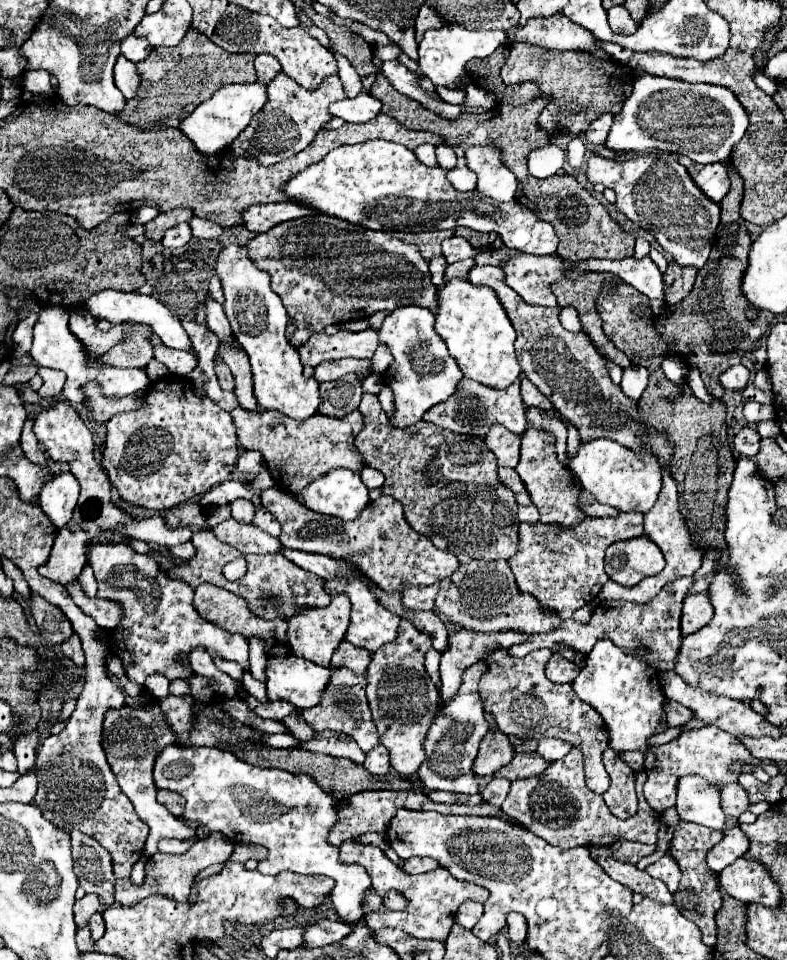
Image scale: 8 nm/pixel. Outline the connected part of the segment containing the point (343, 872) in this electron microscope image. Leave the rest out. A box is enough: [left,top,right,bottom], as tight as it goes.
[154,744,371,922]

